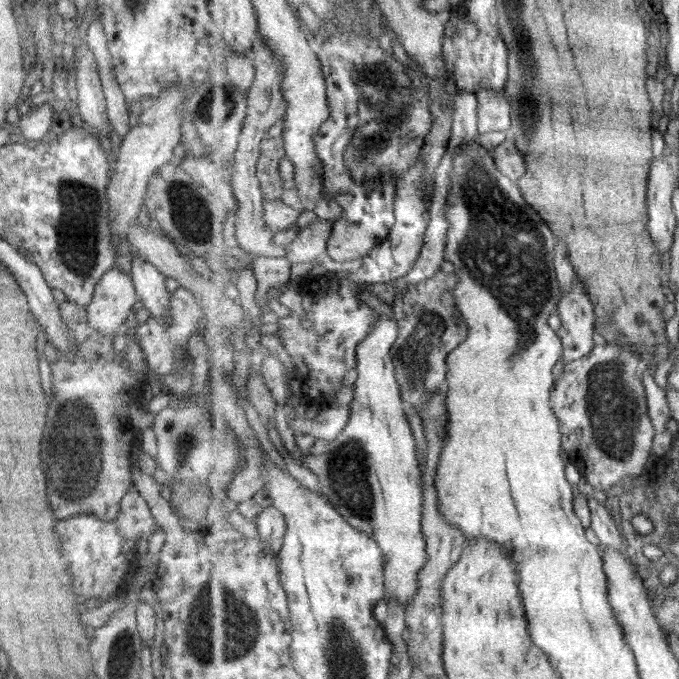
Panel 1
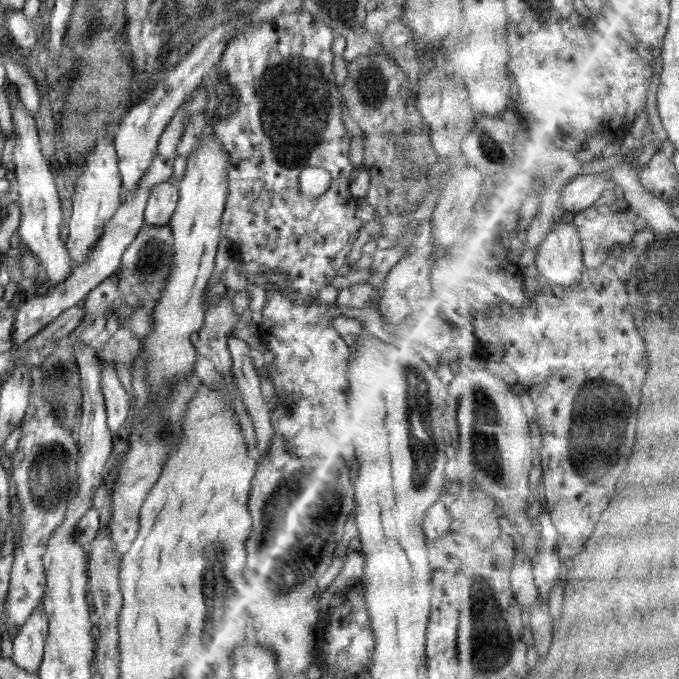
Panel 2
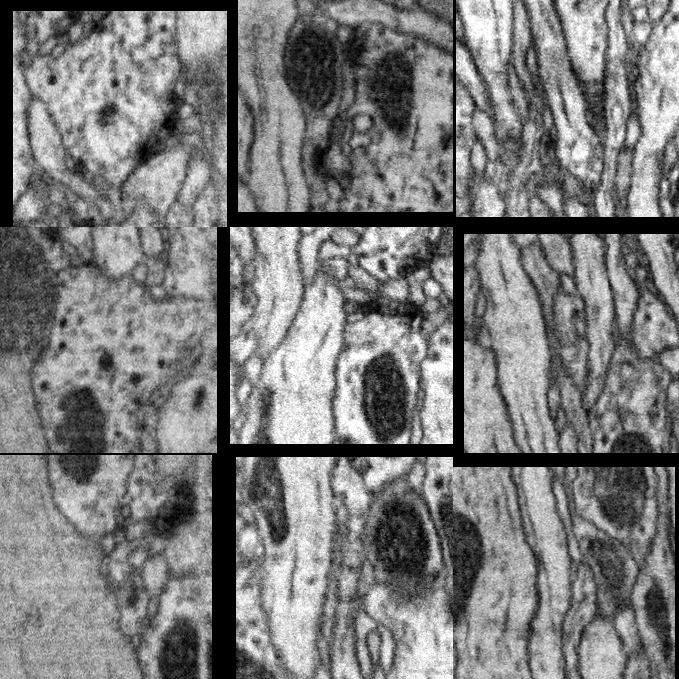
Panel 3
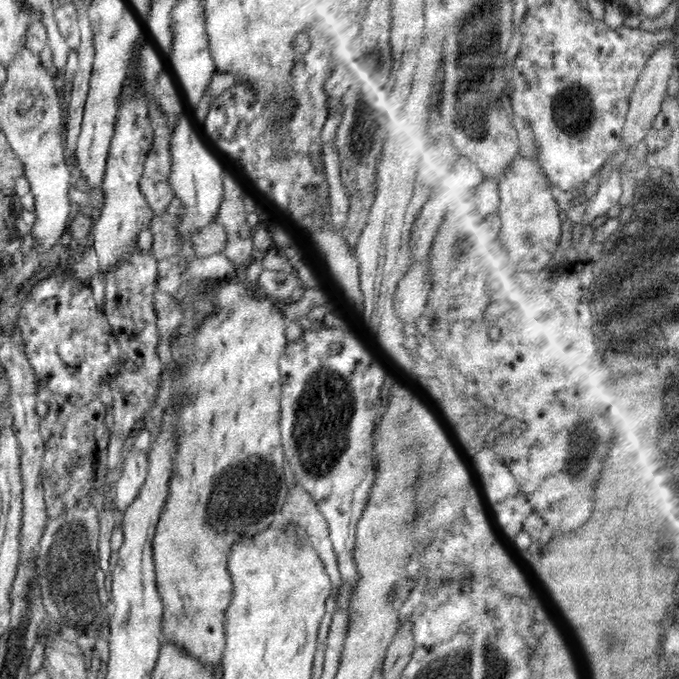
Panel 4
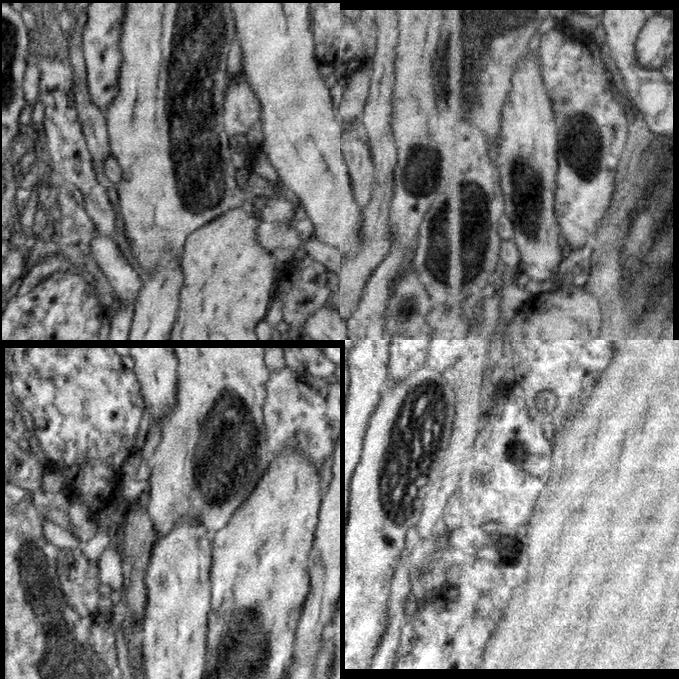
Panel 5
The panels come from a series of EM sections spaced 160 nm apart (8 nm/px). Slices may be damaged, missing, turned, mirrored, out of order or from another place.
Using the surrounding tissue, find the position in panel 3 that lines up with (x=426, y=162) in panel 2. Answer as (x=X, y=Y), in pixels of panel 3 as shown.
(x=259, y=140)

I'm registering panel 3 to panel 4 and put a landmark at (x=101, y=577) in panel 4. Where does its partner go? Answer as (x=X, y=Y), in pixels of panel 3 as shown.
(x=584, y=587)

